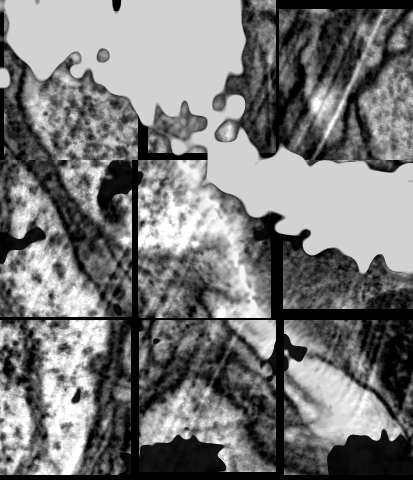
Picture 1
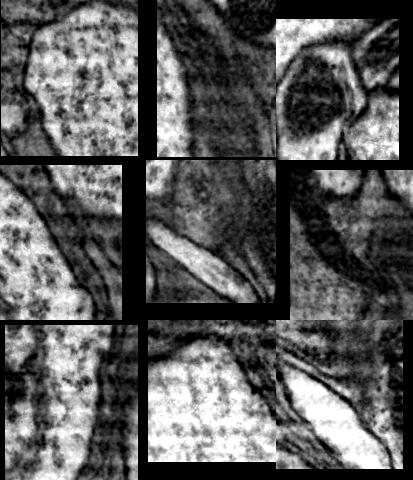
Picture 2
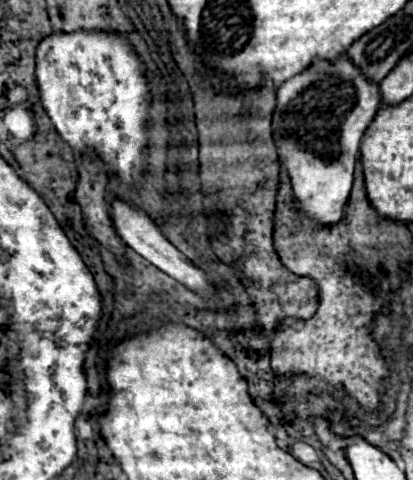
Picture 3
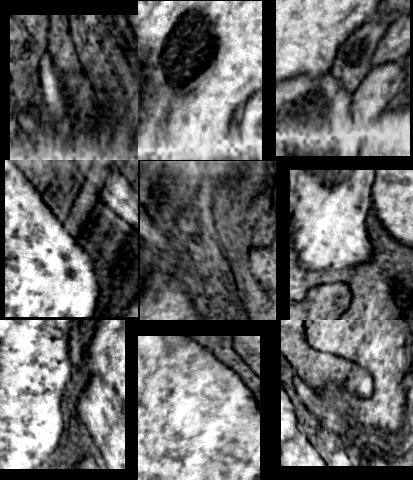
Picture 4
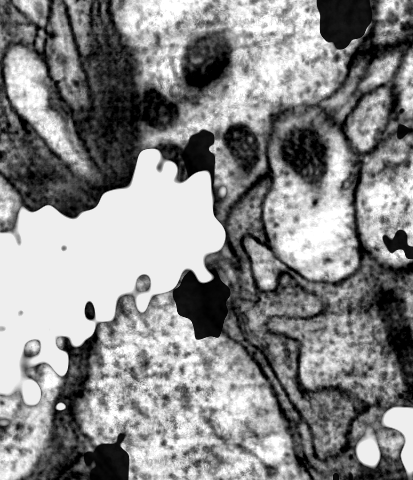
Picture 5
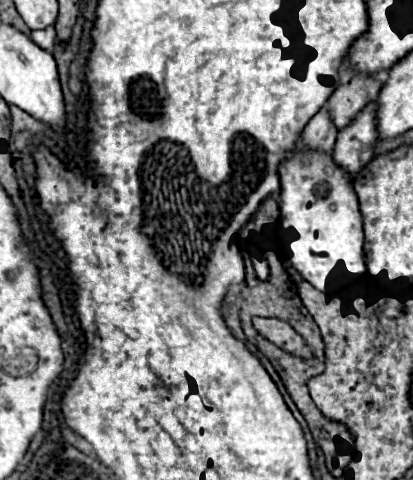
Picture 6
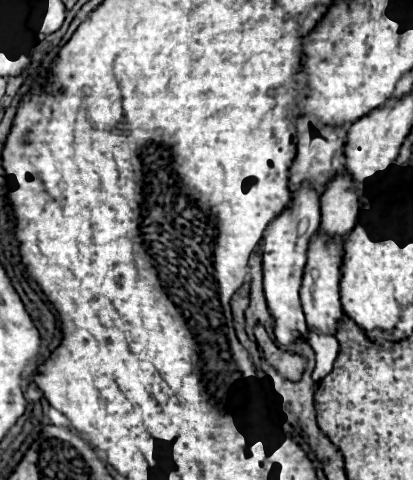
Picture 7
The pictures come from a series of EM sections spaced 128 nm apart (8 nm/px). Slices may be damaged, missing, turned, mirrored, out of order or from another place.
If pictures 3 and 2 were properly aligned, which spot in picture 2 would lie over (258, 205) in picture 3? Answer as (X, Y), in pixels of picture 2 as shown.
(265, 187)

